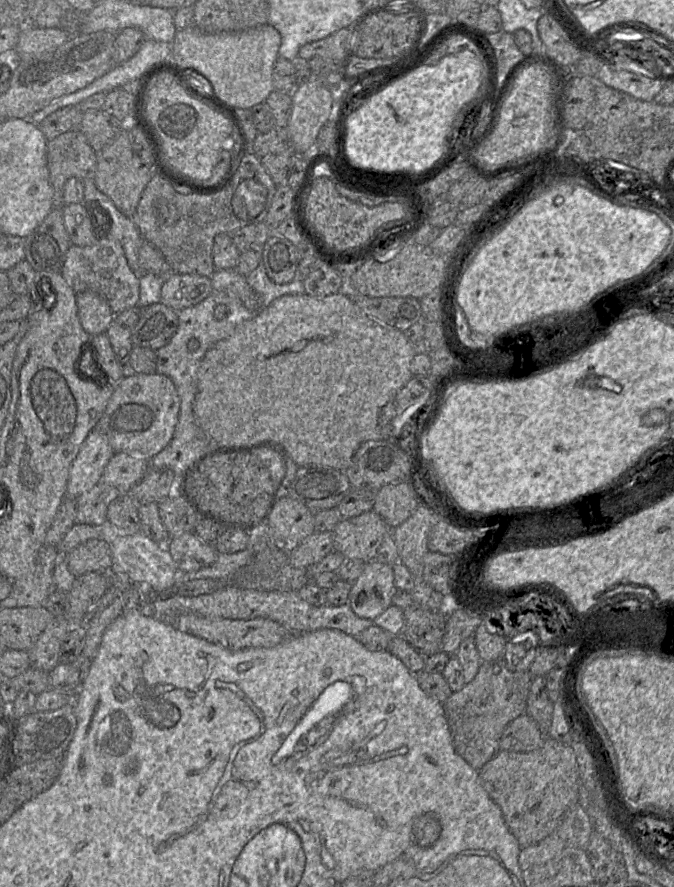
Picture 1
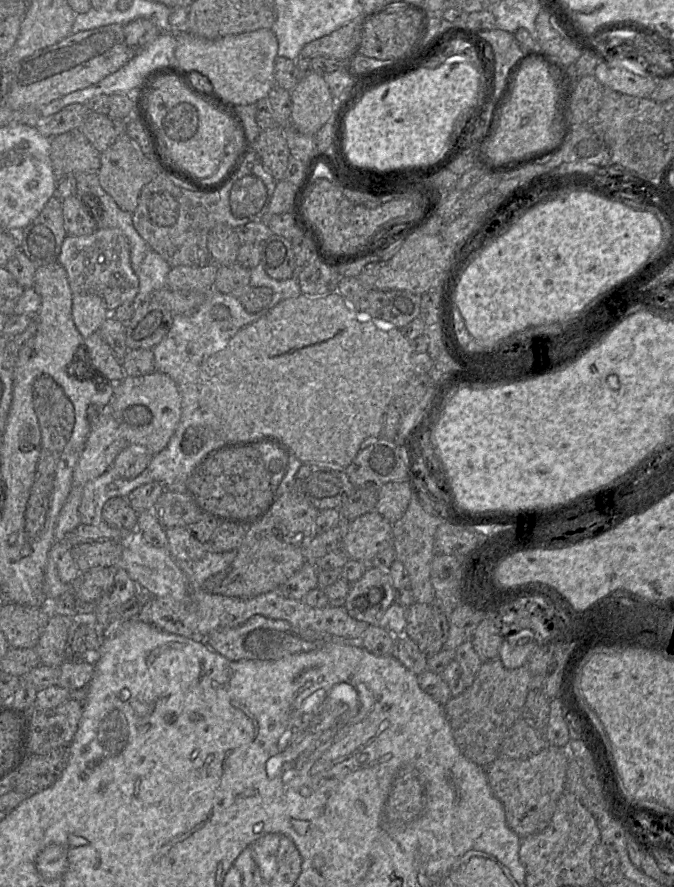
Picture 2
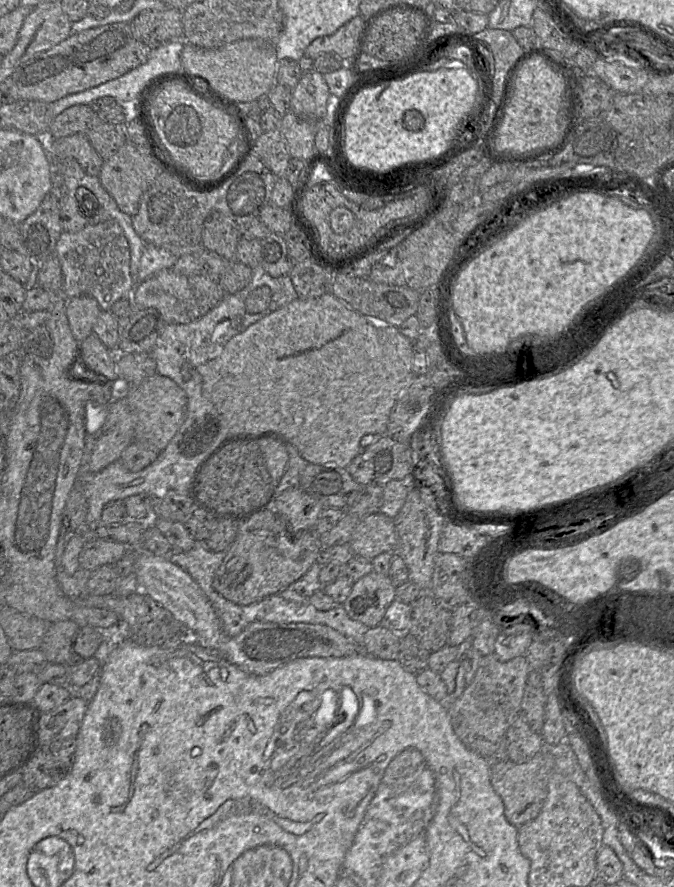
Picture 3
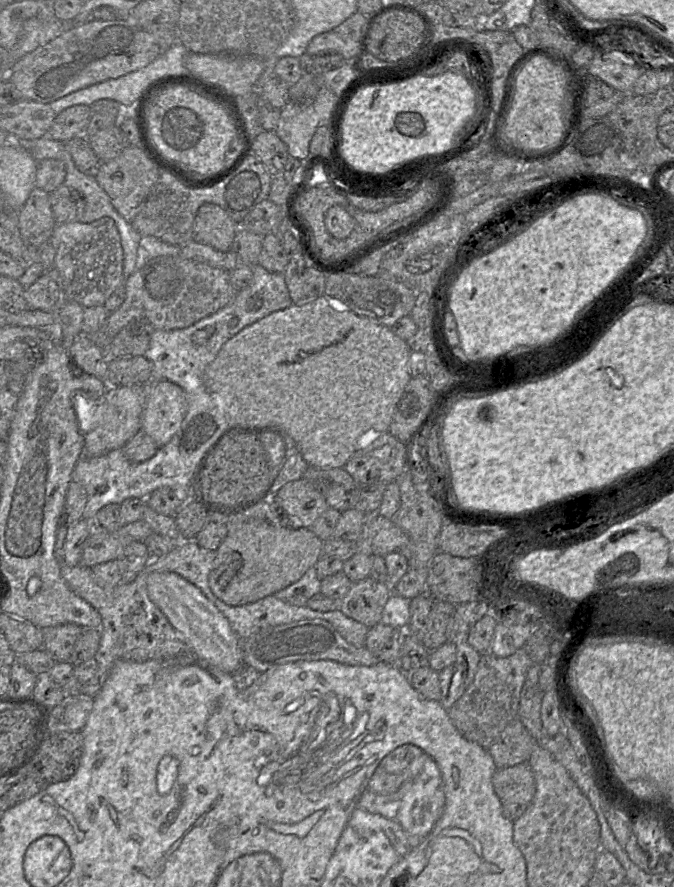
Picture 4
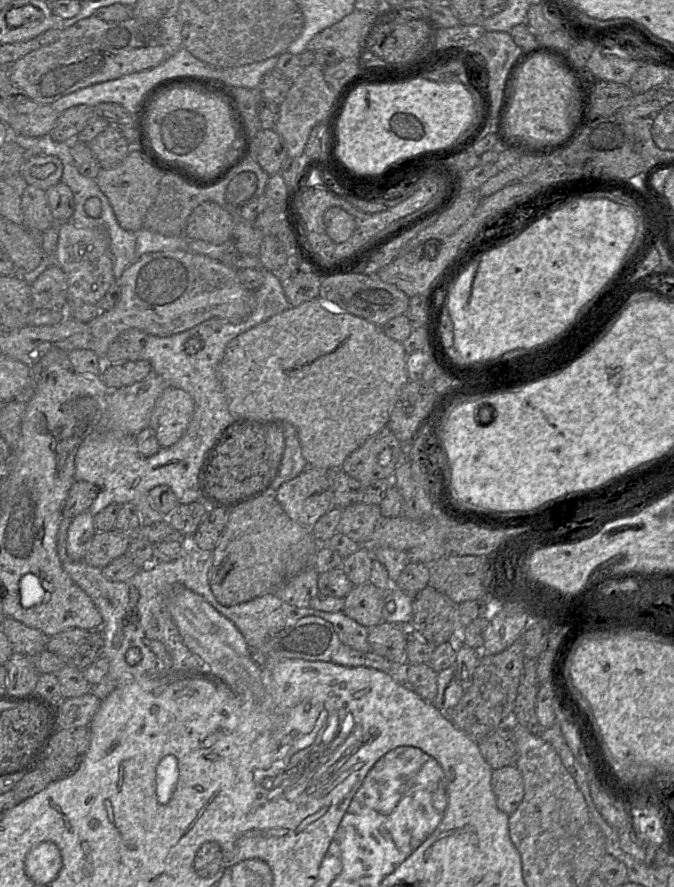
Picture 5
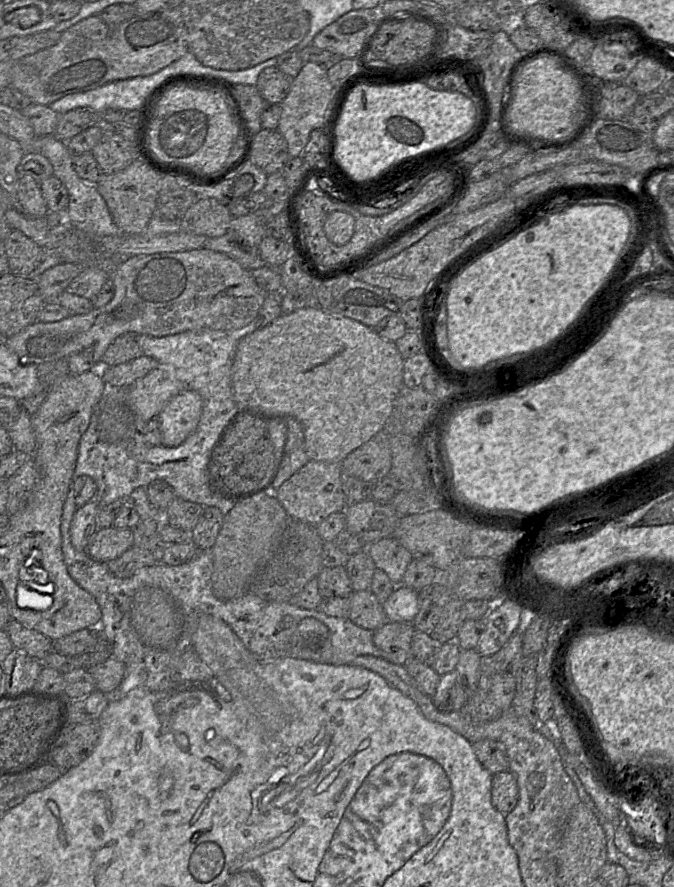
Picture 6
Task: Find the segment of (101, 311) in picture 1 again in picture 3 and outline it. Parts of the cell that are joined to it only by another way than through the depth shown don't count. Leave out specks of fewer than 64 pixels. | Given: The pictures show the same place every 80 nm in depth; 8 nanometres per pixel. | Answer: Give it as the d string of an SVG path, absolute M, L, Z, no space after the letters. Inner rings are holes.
M78 296L68 299L66 315L71 332L78 343L92 334L93 326L102 309L91 296Z

